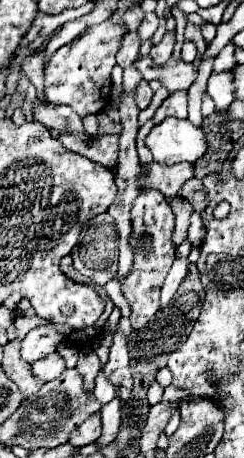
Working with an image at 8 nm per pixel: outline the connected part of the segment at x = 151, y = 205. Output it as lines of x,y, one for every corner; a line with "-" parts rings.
141,191
139,199
135,199
131,207
131,249
135,251
135,263
131,267
131,275
121,279
123,297
131,307
131,327
141,329
159,309
159,289
167,271
175,261
175,245
171,243
171,235
175,229
175,215
167,203
167,199
155,191

